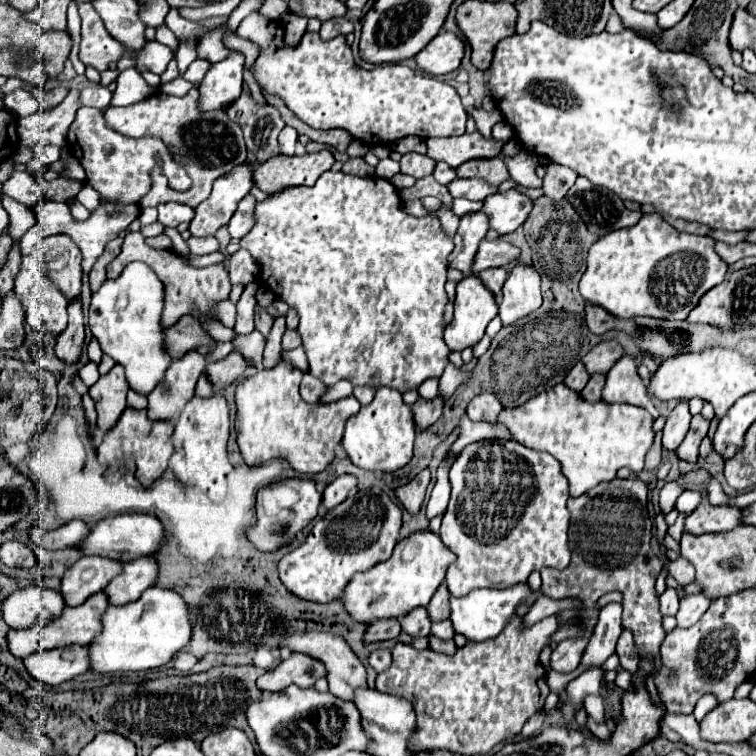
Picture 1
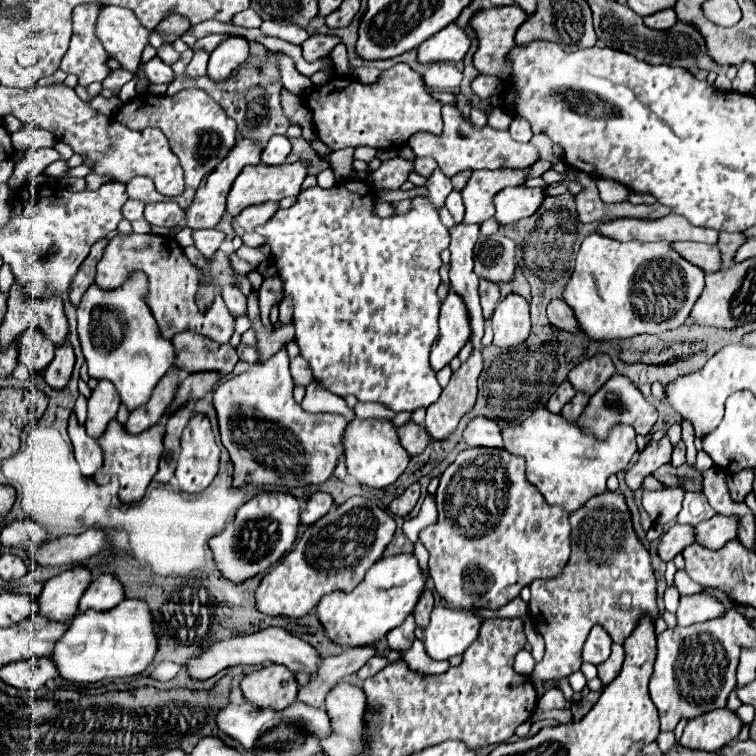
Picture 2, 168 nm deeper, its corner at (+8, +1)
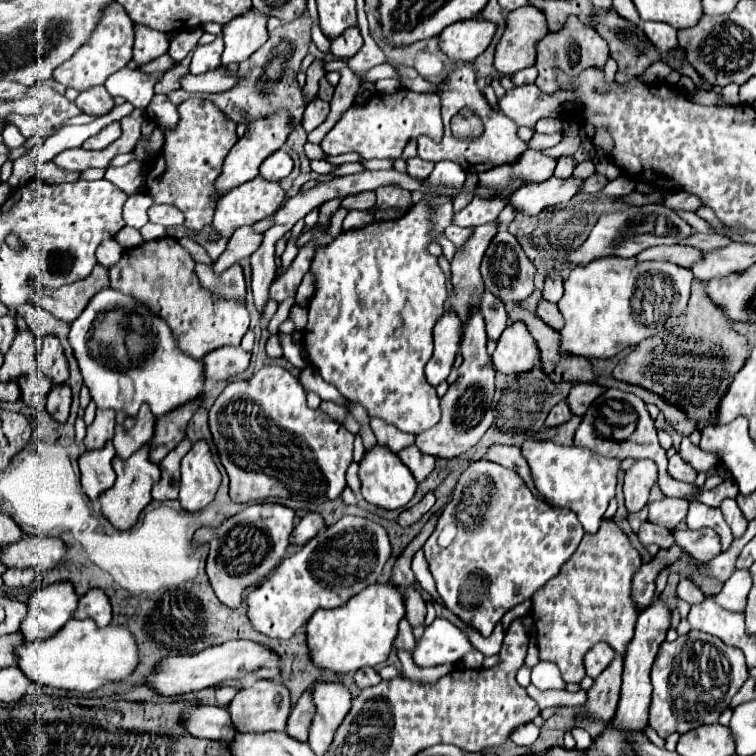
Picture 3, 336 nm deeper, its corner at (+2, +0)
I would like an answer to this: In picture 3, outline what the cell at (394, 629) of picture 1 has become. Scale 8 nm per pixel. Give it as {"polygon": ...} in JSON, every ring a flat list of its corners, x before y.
{"polygon":[[304,691,304,695,298,699,294,709,290,711,286,733,296,741,306,741,310,723,312,723,312,693]]}

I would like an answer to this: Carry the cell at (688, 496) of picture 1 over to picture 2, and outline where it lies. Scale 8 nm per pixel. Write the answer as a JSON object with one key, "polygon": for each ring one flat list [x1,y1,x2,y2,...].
{"polygon":[[686,492,682,500,682,510,678,514,680,524,698,524,698,520,712,518,714,510,710,508,706,496,702,492]]}

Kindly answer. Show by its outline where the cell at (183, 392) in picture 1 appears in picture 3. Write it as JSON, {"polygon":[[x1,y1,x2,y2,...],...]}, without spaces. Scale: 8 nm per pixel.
{"polygon":[[144,405,144,409,138,411,134,417,126,417,122,425,116,425,116,435,114,435,114,449,116,457,128,459,134,451,144,447,152,439,152,429,154,429,154,417]]}

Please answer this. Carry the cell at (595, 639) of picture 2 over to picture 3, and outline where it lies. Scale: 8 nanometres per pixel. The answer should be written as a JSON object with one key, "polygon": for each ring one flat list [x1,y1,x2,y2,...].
{"polygon":[[604,643,594,645,594,647,586,653,586,657,584,657,586,675,592,677,592,679,596,679,596,677,602,673,602,669,608,667,608,663,614,659,614,655,616,655,616,653,614,653,614,649,612,649,610,645,604,645]]}

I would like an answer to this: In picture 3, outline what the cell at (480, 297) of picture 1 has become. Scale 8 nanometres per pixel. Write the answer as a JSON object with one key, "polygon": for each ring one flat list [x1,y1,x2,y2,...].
{"polygon":[[444,313,436,321,432,335,434,335,434,353,424,369,424,375,428,383,436,387,450,375,454,357,462,341,462,323,454,313]]}

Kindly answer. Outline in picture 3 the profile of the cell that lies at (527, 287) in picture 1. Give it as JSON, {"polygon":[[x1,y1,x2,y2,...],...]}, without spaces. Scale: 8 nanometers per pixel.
{"polygon":[[508,323,502,337,498,339,496,351,492,355,494,369,504,375,522,375,532,371,538,365,540,351,536,349,536,341,524,325]]}

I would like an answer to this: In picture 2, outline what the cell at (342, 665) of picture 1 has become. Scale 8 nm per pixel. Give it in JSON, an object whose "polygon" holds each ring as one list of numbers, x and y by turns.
{"polygon":[[270,626,270,628,264,628,254,634,246,634,246,636,238,636,238,638,230,638,230,640,222,640,218,644,212,644,210,648,206,648,206,652,200,658,192,658,188,662,188,672,192,678,206,680,228,666,240,666,240,664,256,666,256,664,264,664,266,660,270,660,272,664,286,664,292,672,306,672,310,676,316,676,318,668,322,664,320,652,312,644,286,632,284,628]]}

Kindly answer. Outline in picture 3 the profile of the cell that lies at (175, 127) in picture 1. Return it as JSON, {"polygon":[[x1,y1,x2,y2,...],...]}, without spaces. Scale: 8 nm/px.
{"polygon":[[196,97,184,101,178,107,178,113,180,113,178,127,174,131,166,133,166,143,163,145,162,152,156,157,146,174,146,187,148,187,150,195,154,197,154,203,166,203,166,205,178,207,186,215,186,227,198,233,200,229,212,223,216,206,212,201,214,199,214,182,222,173,224,157,228,155,232,145,238,141,236,123,228,121,228,117,224,117,224,113,220,113,210,101,202,101]]}

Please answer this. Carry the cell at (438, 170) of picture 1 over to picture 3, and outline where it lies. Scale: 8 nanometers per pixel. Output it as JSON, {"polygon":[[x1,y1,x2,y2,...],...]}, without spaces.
{"polygon":[[412,157,406,161,406,171,408,175,412,177,420,177,420,179,426,179,434,169,434,163,432,161,424,161,420,157]]}

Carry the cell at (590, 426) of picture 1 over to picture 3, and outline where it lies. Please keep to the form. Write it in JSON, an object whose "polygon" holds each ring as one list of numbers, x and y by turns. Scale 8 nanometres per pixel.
{"polygon":[[524,441,522,455,528,461,534,477,534,485,544,499,556,507,566,507,578,515,586,533,596,533,602,521,602,515,614,497,616,477,620,461,600,457,588,449,552,445,552,441]]}

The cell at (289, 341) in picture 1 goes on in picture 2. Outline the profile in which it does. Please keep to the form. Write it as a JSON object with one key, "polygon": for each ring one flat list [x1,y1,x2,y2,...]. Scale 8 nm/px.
{"polygon":[[280,348,266,362,250,366,244,374,230,378,216,388,214,406,218,412,222,444,228,448,230,460,234,462,234,486,242,486,244,482,254,482,254,484,272,484,290,490,298,486,322,484,332,476,336,468,336,460,344,452,342,432,348,422,340,414,304,412,300,404,294,402,292,388,294,382,290,378,286,348]]}

